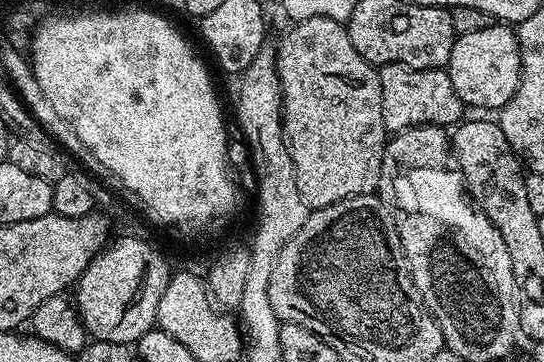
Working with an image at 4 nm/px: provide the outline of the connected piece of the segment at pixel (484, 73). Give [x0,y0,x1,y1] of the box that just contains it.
[445,24,521,111]

